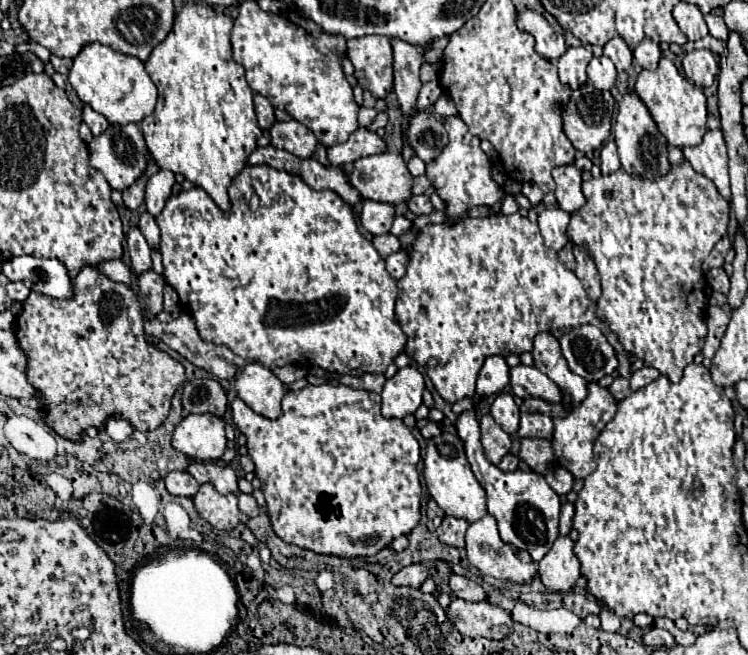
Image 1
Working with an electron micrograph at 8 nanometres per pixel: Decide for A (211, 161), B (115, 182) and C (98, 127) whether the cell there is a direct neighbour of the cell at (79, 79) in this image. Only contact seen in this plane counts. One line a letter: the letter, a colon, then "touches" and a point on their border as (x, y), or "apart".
A: touches (156, 89)
B: touches (124, 124)
C: touches (97, 112)

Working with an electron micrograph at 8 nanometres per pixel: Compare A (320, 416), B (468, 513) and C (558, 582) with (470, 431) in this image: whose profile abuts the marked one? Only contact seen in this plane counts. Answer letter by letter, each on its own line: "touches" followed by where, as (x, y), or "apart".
A: apart
B: touches (472, 471)
C: touches (549, 549)

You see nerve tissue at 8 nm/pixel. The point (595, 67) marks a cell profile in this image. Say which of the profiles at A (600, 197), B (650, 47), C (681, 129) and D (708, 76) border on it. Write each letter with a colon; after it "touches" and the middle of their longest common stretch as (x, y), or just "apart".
A: apart
B: apart
C: apart
D: apart

